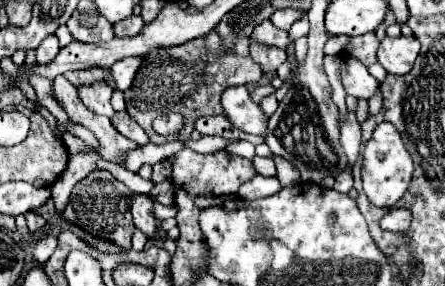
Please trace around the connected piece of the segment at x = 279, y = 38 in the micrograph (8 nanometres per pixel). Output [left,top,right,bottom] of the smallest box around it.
[250,20,288,48]

